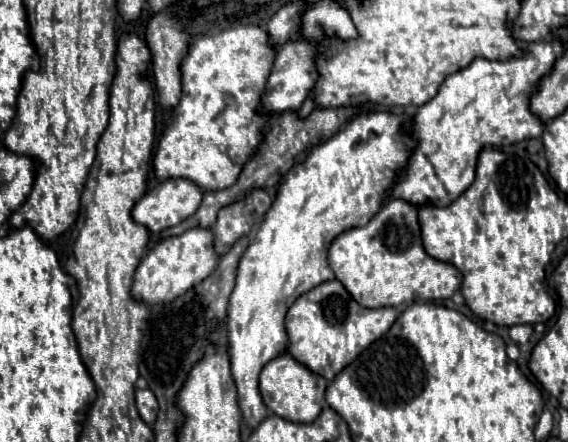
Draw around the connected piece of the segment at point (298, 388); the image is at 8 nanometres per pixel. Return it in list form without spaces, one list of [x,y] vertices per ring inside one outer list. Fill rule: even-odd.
[[[289,352],[267,362],[267,366],[263,366],[261,376],[259,376],[259,392],[261,392],[265,406],[271,412],[291,422],[313,422],[321,414],[321,402],[325,398],[325,388],[327,388],[327,380],[311,372],[301,362],[297,362]]]

